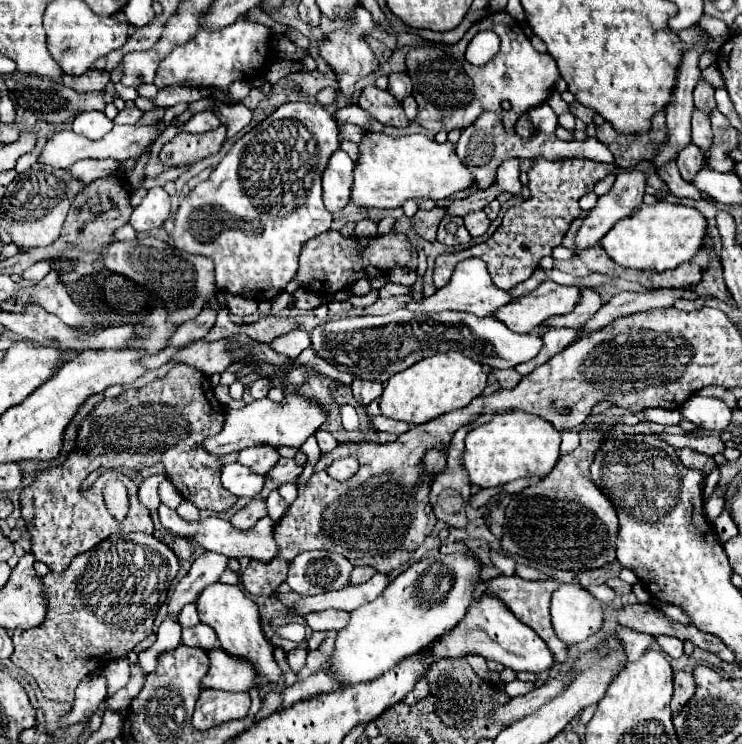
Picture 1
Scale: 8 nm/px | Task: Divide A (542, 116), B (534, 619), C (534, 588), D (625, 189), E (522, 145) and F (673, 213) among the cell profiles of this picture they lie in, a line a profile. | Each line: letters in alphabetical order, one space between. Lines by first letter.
A
B C
D
E
F

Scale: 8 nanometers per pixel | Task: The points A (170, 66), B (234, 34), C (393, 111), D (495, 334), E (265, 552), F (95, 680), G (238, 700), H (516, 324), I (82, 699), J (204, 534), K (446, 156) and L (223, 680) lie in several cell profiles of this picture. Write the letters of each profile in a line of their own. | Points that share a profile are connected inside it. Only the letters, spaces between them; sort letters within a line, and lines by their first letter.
A B
C
D
E J
F I
G
H
K
L

